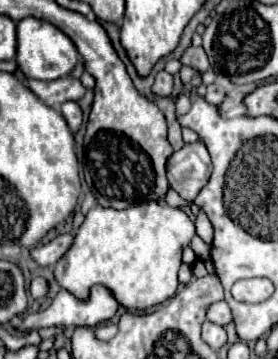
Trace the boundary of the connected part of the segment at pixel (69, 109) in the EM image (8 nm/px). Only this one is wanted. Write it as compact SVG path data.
M64 102L64 104L60 106L60 112L62 112L62 116L66 118L70 130L72 130L72 132L78 132L78 128L82 126L82 110L80 110L78 102Z

